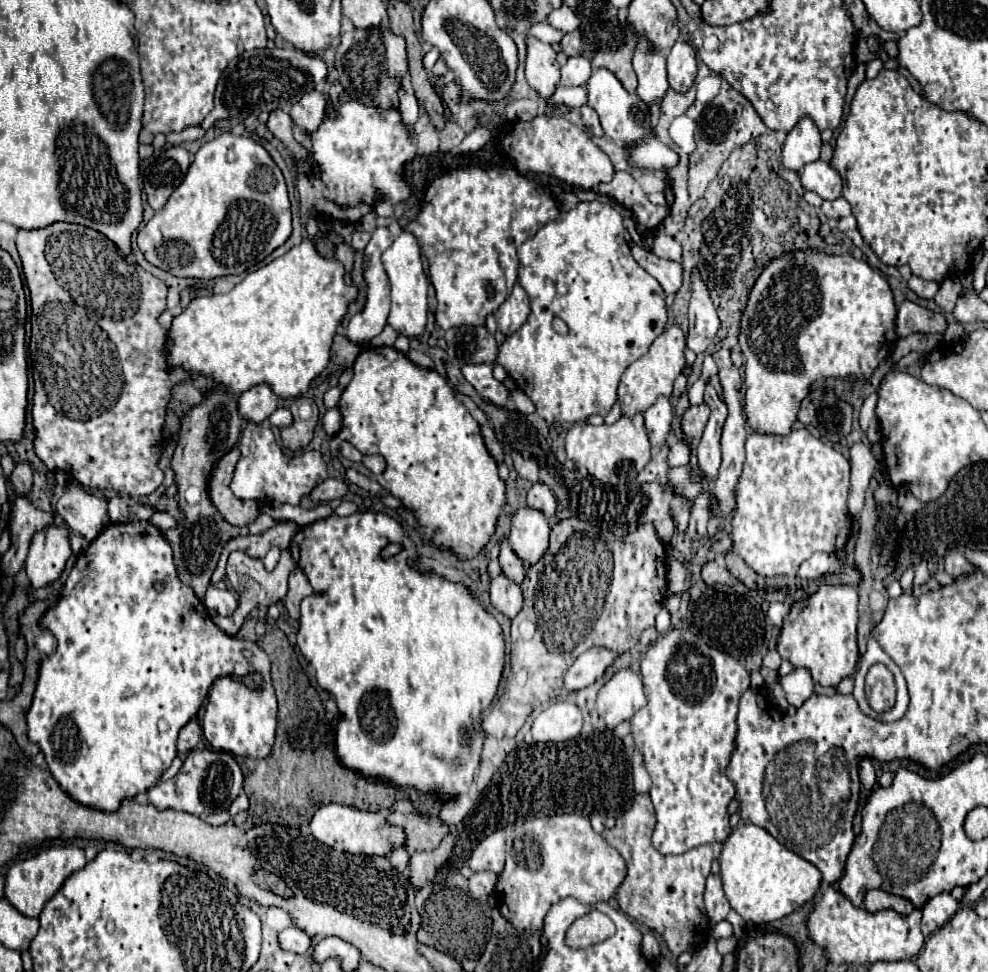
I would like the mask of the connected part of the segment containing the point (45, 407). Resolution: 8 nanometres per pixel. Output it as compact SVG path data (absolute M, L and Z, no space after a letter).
M56 222L40 230L18 230L18 254L22 258L24 276L30 290L30 302L32 302L32 336L36 340L36 350L30 350L32 360L32 378L34 378L34 406L32 406L32 418L36 426L36 442L34 450L38 458L48 466L48 470L64 470L72 480L82 484L84 488L92 490L114 490L118 494L126 494L130 498L142 498L152 494L164 480L164 474L160 472L158 456L160 450L156 450L156 444L160 440L160 432L166 418L166 404L170 402L170 392L174 384L186 379L181 370L168 371L164 360L164 348L166 348L166 330L158 324L158 316L166 310L166 294L168 288L162 280L140 268L132 258L124 258L118 252L118 246L110 242L104 234L90 230L80 224L66 224Z

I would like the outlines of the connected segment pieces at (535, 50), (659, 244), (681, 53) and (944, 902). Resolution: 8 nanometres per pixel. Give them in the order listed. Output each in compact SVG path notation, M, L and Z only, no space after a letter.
M528 36L526 44L528 44L526 56L528 84L542 98L550 98L560 82L560 64L556 62L556 52L550 48L550 44L544 44L532 36Z
M658 232L658 236L654 238L652 252L664 260L674 260L674 262L682 260L682 246L672 236L668 236L664 232Z
M678 40L668 54L668 84L676 92L688 92L696 78L696 52L690 42Z
M938 894L930 898L922 908L922 920L920 920L922 934L930 936L932 932L936 932L942 924L946 924L956 914L958 908L960 902L950 894Z

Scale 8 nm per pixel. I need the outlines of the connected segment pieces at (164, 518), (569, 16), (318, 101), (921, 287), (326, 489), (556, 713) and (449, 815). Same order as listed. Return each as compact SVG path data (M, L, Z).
M152 508L150 524L154 524L158 530L168 530L168 528L174 528L176 526L176 520L168 512L160 512L160 510Z
M562 6L562 8L554 10L554 12L550 12L550 16L548 16L546 22L548 22L552 28L560 30L560 32L572 32L572 30L576 30L578 24L580 24L580 20L576 18L576 14L574 14L568 6Z
M310 92L306 94L290 112L294 124L304 130L308 136L316 132L324 120L324 106L326 106L326 96L320 92Z
M914 275L910 278L908 284L910 289L923 299L933 298L939 288L936 282L926 281Z
M324 480L322 484L318 484L318 488L314 488L314 492L308 494L308 498L316 504L320 502L328 502L334 498L342 498L348 492L348 484L340 482L340 480Z
M556 702L542 710L532 722L534 742L564 742L580 734L582 714L572 702Z
M458 796L456 800L450 800L448 804L442 806L440 820L450 828L454 828L466 816L466 812L470 812L474 806L475 803L468 796Z

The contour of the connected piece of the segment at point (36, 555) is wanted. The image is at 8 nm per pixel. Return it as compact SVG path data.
M54 524L38 532L30 544L26 558L26 574L34 588L44 588L60 578L72 550L68 544L68 528Z

